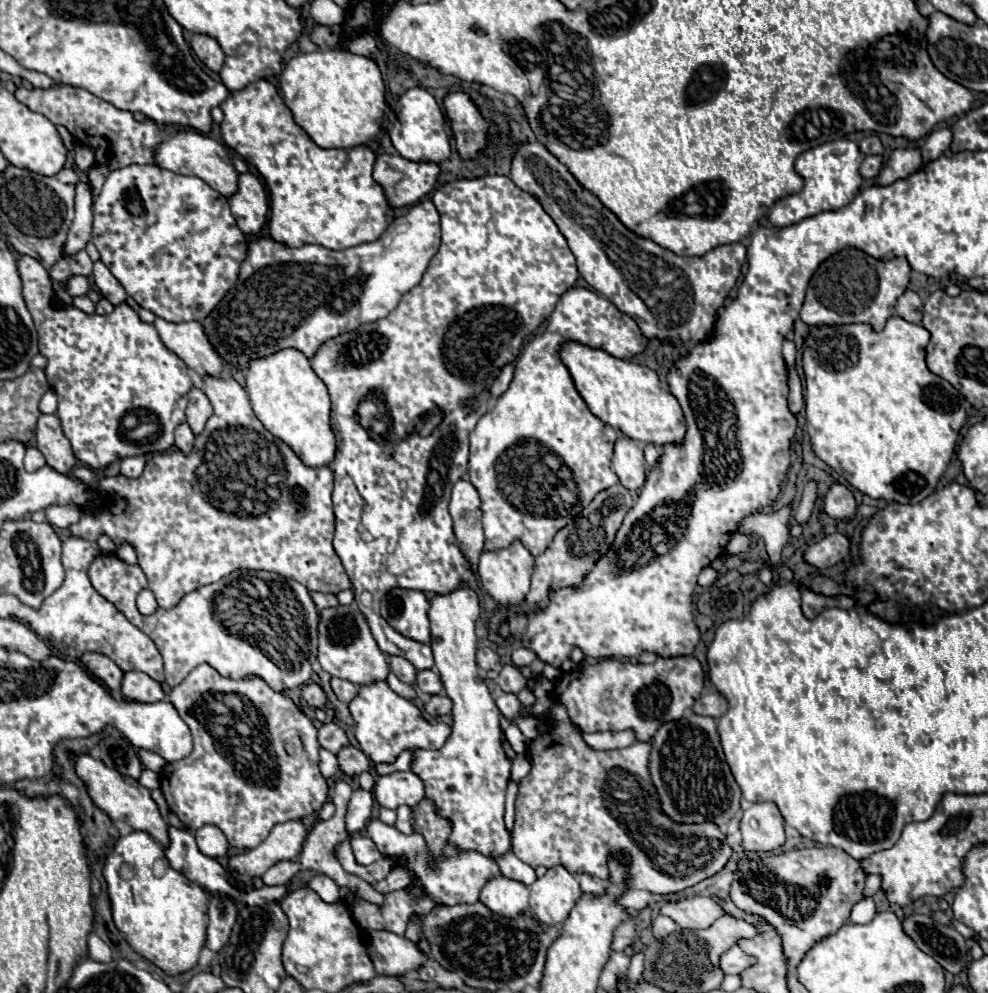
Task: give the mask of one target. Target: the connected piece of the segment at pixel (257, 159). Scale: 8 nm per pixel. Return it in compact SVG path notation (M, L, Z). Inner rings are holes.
M260 80L240 92L232 92L220 108L224 112L224 120L220 124L224 142L242 158L250 156L250 162L266 180L271 198L268 230L274 242L282 242L288 248L318 244L330 250L346 250L350 246L376 240L394 220L394 210L388 206L382 188L372 178L372 166L376 160L374 152L366 146L356 146L352 150L324 150L316 146L306 132L296 126L290 110L270 82Z

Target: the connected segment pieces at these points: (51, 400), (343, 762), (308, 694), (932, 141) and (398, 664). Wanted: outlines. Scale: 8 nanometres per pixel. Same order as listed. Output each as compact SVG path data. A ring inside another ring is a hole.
M48 390L48 392L42 396L40 412L42 412L42 414L56 414L56 408L58 408L56 394L54 394L54 390Z
M344 746L336 756L338 756L340 770L346 776L356 776L360 772L368 772L370 770L368 756L360 748L356 748L356 746Z
M306 684L306 686L302 686L302 698L312 708L324 708L324 704L326 704L326 694L324 694L324 690L318 684Z
M948 128L934 130L934 132L926 138L926 142L924 142L924 146L922 146L922 162L928 164L928 162L940 158L940 156L950 148L950 142L952 142L952 134L950 134Z
M392 656L392 658L390 658L390 668L392 668L392 672L394 672L402 682L406 682L406 684L410 684L410 686L416 688L416 674L418 674L418 670L416 670L406 658Z

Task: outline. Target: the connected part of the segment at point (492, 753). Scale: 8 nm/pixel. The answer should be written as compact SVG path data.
M460 586L450 594L436 594L430 600L430 646L446 696L454 702L454 724L448 742L440 750L412 750L412 772L424 782L426 796L432 800L436 814L452 822L448 844L458 850L476 850L496 858L510 850L510 834L504 828L504 796L510 780L510 760L506 760L502 750L500 712L476 664L478 638L474 628L478 614L478 596L468 586Z

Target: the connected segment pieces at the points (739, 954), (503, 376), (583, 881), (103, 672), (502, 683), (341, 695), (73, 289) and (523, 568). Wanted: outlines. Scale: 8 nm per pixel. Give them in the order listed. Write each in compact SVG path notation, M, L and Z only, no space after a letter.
M732 946L720 956L720 968L724 974L740 974L750 964L752 964L752 958L748 958L748 954L744 954L738 946Z
M506 364L506 366L500 370L500 374L496 376L496 380L494 380L492 388L490 388L490 396L492 396L492 398L498 398L498 396L502 396L502 394L508 390L508 386L510 386L510 382L512 382L512 372L514 372L514 366L512 366L512 364Z
M580 874L578 882L582 886L582 892L586 892L586 894L598 894L600 896L604 890L604 882L600 878L592 878L588 874Z
M84 652L80 656L80 662L88 668L88 672L92 672L92 676L96 680L100 680L106 688L110 688L112 692L120 692L120 678L122 678L122 670L104 654L96 654L96 652Z
M502 666L500 674L498 674L498 686L502 688L502 692L510 692L510 694L518 694L520 690L526 688L526 678L522 676L522 672L516 666Z
M332 678L330 684L332 684L332 690L334 690L334 694L338 696L340 702L346 702L346 704L348 704L348 702L358 694L358 686L352 684L352 682L348 682L348 680Z
M74 276L74 278L68 280L66 290L68 290L68 294L72 297L86 296L88 290L90 290L90 282L88 282L88 278L84 278L84 276Z
M514 540L508 548L484 552L478 562L478 574L486 592L500 604L518 604L530 590L530 580L534 574L534 556L524 548L520 540Z

